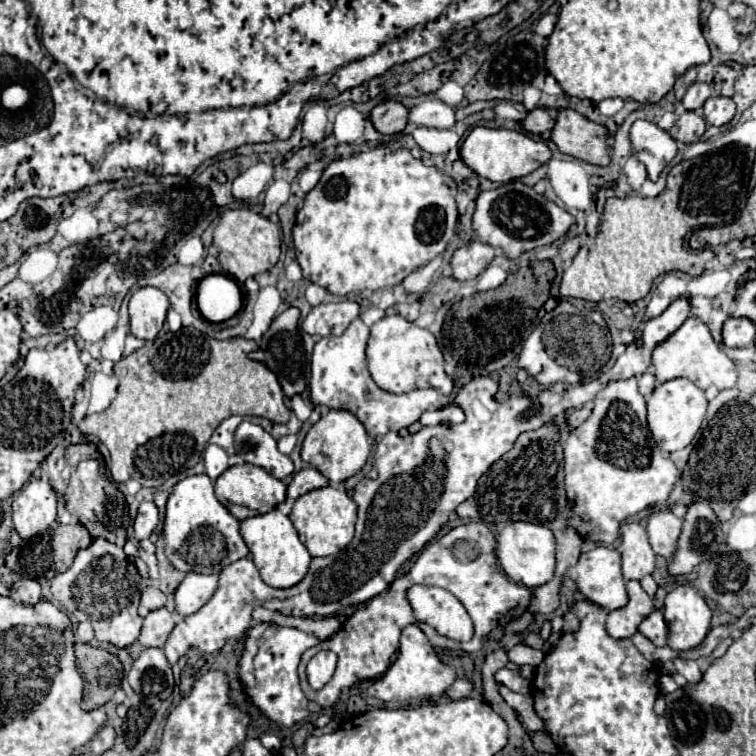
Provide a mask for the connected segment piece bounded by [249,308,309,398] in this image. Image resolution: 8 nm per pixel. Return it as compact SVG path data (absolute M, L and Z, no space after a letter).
M287 308L283 314L275 318L275 322L269 326L267 334L263 334L259 342L259 350L249 354L251 360L263 362L279 380L285 398L293 398L295 394L305 392L307 380L309 380L309 362L303 350L303 340L299 334L299 310L297 308Z

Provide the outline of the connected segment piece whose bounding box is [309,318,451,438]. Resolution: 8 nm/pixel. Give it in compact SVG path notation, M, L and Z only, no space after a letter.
M357 318L349 324L349 328L341 336L327 336L315 344L311 360L311 382L309 382L313 404L329 406L335 410L349 410L365 426L369 436L381 438L391 430L397 432L401 428L411 426L413 422L419 420L419 416L425 410L437 410L451 402L449 396L443 396L433 388L413 390L409 394L389 394L381 390L373 382L367 370L365 362L367 338L369 338L369 328Z

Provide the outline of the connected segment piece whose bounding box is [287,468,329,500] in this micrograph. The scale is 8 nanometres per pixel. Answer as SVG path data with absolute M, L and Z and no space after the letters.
M305 468L297 474L293 474L293 482L287 486L287 496L291 500L295 500L315 488L325 488L325 486L329 486L329 480L323 474L319 474L319 470Z

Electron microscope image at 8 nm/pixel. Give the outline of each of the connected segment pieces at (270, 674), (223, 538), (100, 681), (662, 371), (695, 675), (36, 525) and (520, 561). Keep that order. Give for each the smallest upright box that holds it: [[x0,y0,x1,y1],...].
[[241,624,321,728],[163,474,249,574],[75,644,123,710],[653,316,737,390],[673,658,703,684],[13,478,57,538],[497,522,555,588]]

